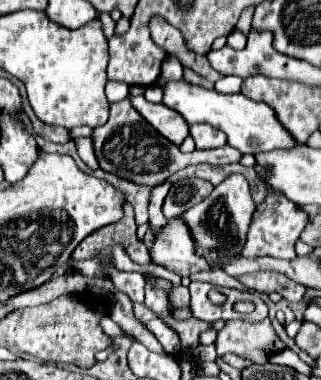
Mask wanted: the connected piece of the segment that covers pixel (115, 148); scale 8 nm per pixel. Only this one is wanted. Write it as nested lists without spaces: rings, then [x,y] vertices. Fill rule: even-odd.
[[[128,99],[110,105],[110,119],[102,127],[94,129],[92,139],[100,167],[124,179],[136,181],[138,185],[158,185],[160,181],[168,179],[172,173],[188,165],[196,165],[196,163],[226,165],[226,163],[238,163],[242,159],[242,153],[238,149],[232,149],[230,145],[210,151],[196,149],[194,153],[182,153],[176,145],[160,137],[160,133],[156,133],[156,129],[152,129],[152,125],[148,125],[148,121],[144,121],[144,117],[136,113],[136,109],[132,109]]]

